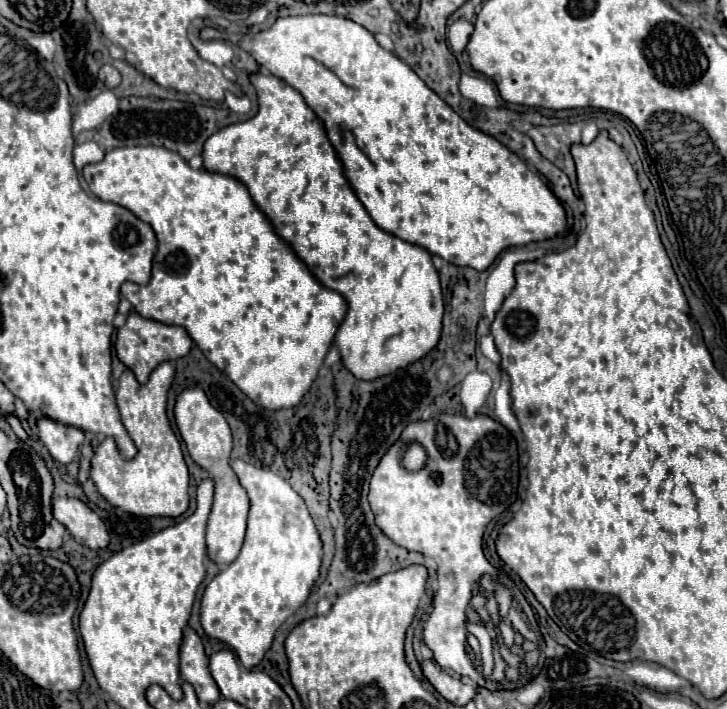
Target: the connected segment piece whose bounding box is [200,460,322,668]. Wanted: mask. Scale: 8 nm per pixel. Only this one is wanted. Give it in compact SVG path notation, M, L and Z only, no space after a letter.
M234 460L232 470L238 474L240 484L250 496L246 540L240 550L240 556L208 584L202 596L200 622L208 636L230 644L236 650L240 662L246 668L254 668L262 662L264 654L272 646L276 630L286 622L288 616L292 616L298 608L306 604L308 594L320 576L322 540L304 500L282 476L274 474L272 470L256 468L244 460Z

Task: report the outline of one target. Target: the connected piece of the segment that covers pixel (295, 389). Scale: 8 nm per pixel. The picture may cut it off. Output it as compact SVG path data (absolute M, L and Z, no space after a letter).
M128 146L128 148L116 148L106 152L104 160L98 164L88 164L84 168L84 178L88 182L88 188L94 196L98 196L104 202L114 202L118 206L128 208L130 212L134 212L142 222L148 222L156 236L158 236L158 252L154 256L154 268L152 268L152 278L146 286L138 286L134 282L124 282L122 284L122 296L126 300L130 300L130 304L134 306L134 310L144 316L144 318L152 318L158 322L168 322L168 324L176 324L176 326L184 326L188 330L188 334L192 334L192 340L198 344L198 348L204 352L204 356L218 368L222 370L244 394L248 394L248 398L252 398L258 406L264 406L268 410L282 410L282 408L292 408L296 406L302 396L310 390L310 386L314 384L320 366L324 364L324 358L334 342L334 334L338 330L338 326L342 324L348 304L344 300L342 294L322 286L314 274L308 270L308 266L294 254L294 250L288 246L288 242L284 242L276 232L272 222L268 220L268 216L256 206L256 202L252 200L248 188L232 176L226 174L218 174L218 172L208 172L208 170L192 170L188 166L188 162L162 146Z

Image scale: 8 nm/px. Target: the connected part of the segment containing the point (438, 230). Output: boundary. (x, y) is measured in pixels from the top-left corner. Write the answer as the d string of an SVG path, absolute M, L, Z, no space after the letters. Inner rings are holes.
M308 14L308 16L288 16L288 18L278 18L268 30L262 30L258 34L252 36L252 42L248 36L230 36L230 40L238 46L242 46L246 52L250 52L254 56L254 60L264 66L266 70L270 70L274 76L286 80L292 88L296 88L308 106L312 106L318 116L322 118L322 122L326 122L328 128L328 136L334 144L334 148L338 150L338 154L344 160L344 174L350 180L350 186L356 190L356 196L360 198L360 202L364 204L364 208L368 210L370 218L384 230L390 232L410 244L422 246L426 248L430 254L436 254L440 258L444 258L446 262L452 262L456 266L470 266L474 270L486 270L496 256L510 248L510 246L524 246L530 242L540 242L540 240L548 240L554 238L558 234L562 234L566 230L566 214L564 208L560 204L560 200L552 194L552 190L542 182L542 178L530 170L514 152L510 152L504 144L500 144L496 138L472 128L470 124L466 124L436 92L432 92L420 78L418 74L404 62L400 60L396 54L384 50L376 38L360 24L348 20L348 18L340 18L340 16L328 16L328 14ZM326 104L348 104L344 112L336 112L336 124L330 126L328 124L328 116L326 116Z

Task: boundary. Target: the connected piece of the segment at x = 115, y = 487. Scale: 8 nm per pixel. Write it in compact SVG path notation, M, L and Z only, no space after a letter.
M162 362L146 384L138 384L132 370L126 370L120 376L120 386L116 392L116 402L120 404L120 414L126 430L130 432L138 454L132 460L122 460L118 448L114 448L114 440L104 440L92 458L92 480L112 506L136 514L136 516L168 516L178 518L188 510L190 496L190 476L188 466L182 456L180 442L168 422L166 402L168 390L174 382L176 366L172 362Z

